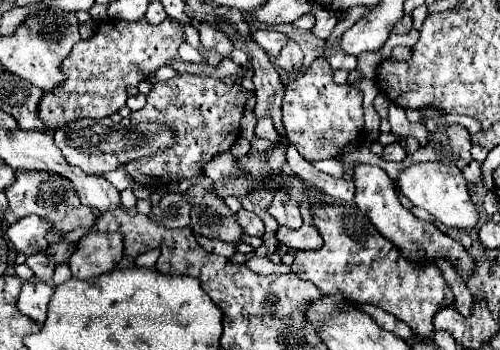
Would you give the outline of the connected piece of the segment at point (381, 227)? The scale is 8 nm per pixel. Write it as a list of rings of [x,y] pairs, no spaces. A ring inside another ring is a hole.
[[[355,165],[353,183],[355,183],[355,203],[357,203],[359,211],[363,211],[371,219],[371,223],[377,227],[377,231],[385,239],[391,239],[391,243],[395,243],[399,249],[403,249],[403,255],[407,255],[407,259],[447,257],[451,261],[457,261],[457,265],[461,267],[463,279],[467,279],[467,275],[475,269],[473,259],[469,257],[469,253],[463,249],[461,243],[457,243],[451,237],[447,237],[445,233],[441,233],[433,223],[417,219],[409,209],[405,209],[401,205],[395,181],[389,179],[383,169]]]

